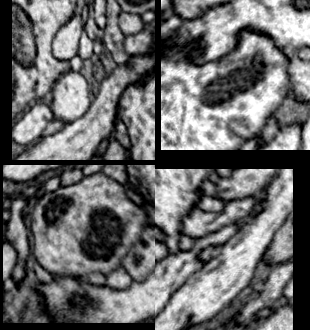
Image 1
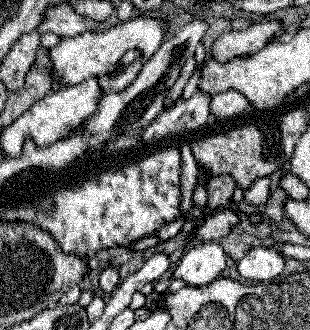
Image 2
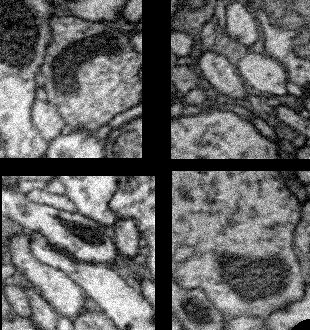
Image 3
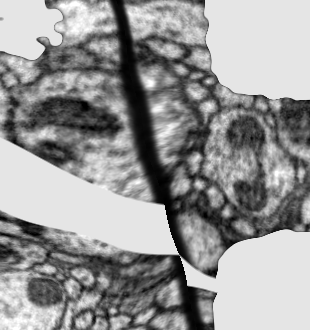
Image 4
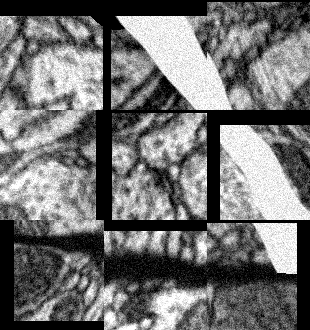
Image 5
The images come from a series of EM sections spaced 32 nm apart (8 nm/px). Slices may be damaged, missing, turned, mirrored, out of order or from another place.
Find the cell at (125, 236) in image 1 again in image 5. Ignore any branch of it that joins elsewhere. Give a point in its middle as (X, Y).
(238, 192)

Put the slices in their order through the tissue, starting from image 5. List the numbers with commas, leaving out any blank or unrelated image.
5, 2, 3, 4, 1

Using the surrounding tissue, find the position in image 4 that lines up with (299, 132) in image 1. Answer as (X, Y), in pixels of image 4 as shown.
(80, 44)

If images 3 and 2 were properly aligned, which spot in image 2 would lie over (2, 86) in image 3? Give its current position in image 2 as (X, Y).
(270, 76)

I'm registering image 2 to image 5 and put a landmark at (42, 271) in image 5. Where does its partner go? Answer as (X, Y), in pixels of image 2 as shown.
(39, 276)

